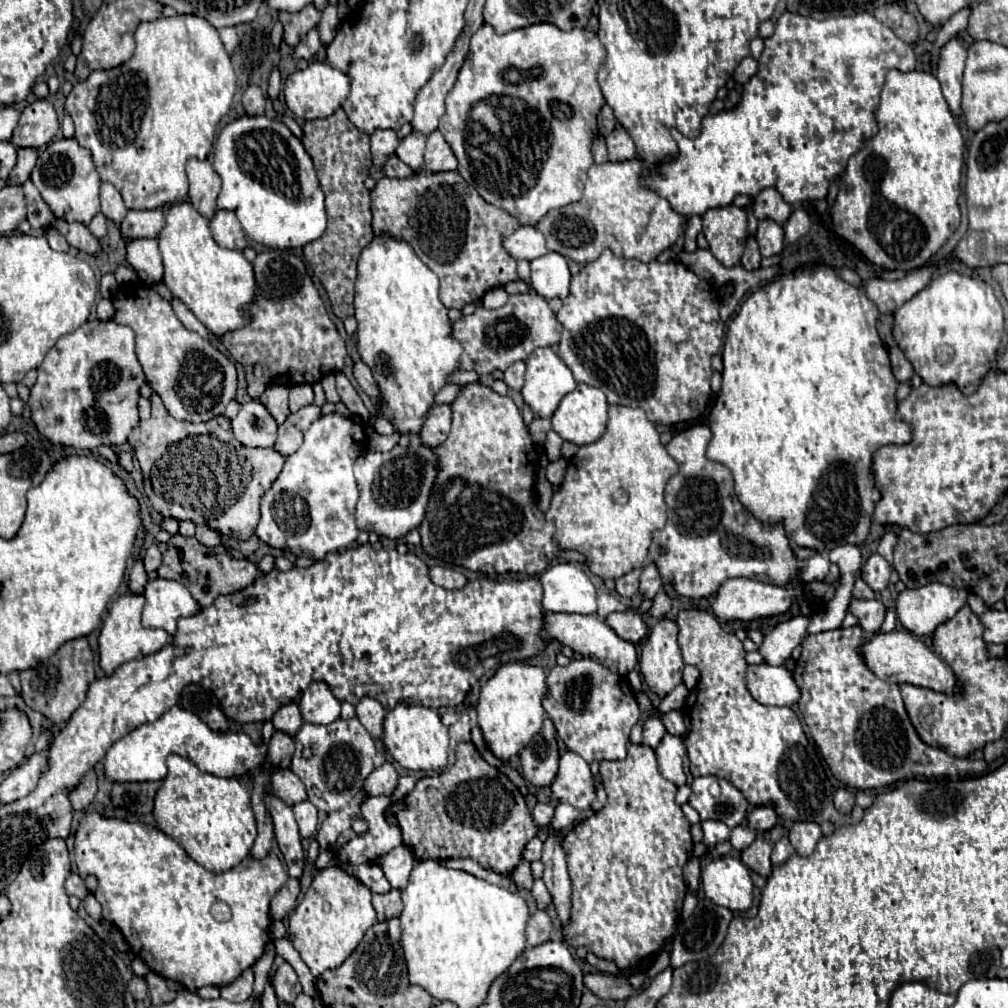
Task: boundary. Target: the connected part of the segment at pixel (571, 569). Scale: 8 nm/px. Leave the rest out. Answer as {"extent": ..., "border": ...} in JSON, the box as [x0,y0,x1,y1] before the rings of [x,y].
{"extent":[542,562,596,614],"border":[[[570,562],[552,564],[542,576],[544,612],[596,614],[596,588],[586,572]]]}

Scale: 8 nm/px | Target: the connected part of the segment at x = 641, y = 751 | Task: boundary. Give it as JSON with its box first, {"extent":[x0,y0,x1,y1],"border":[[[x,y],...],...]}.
{"extent":[562,744,692,970],"border":[[[628,744],[628,756],[624,760],[600,762],[600,776],[608,794],[606,806],[576,824],[562,840],[572,880],[572,918],[562,928],[562,934],[570,946],[586,946],[598,958],[612,960],[618,968],[626,970],[656,954],[674,934],[676,918],[688,892],[682,868],[692,856],[692,836],[690,822],[674,800],[678,788],[660,774],[652,748]]]}

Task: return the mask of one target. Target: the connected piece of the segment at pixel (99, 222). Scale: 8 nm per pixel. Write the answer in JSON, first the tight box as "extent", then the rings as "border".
{"extent":[88,212,106,238],"border":[[[98,212],[98,214],[92,218],[88,230],[90,230],[96,238],[102,238],[102,236],[106,234],[106,216],[104,216],[102,212]]]}

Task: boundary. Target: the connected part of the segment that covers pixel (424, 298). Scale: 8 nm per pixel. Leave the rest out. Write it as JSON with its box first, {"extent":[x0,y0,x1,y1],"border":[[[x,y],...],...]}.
{"extent":[354,234,462,434],"border":[[[378,234],[358,258],[354,308],[358,323],[357,351],[374,372],[374,380],[384,398],[384,408],[376,414],[390,418],[400,434],[418,434],[432,408],[434,394],[446,384],[446,378],[456,372],[462,354],[462,346],[450,338],[452,322],[448,320],[448,308],[438,300],[438,276],[414,254],[408,242],[390,234]]]}

